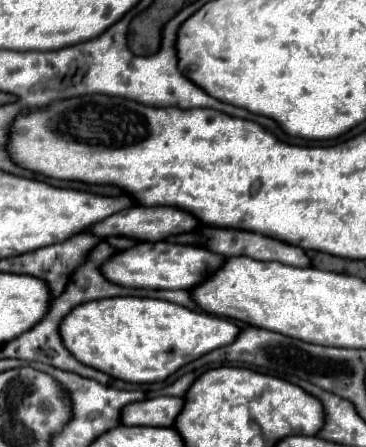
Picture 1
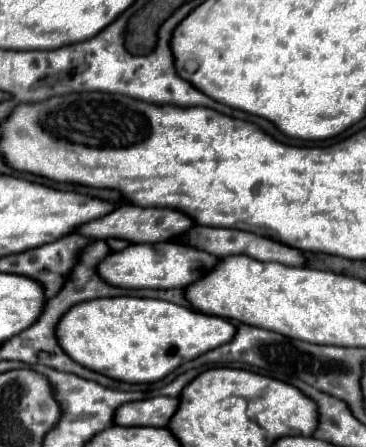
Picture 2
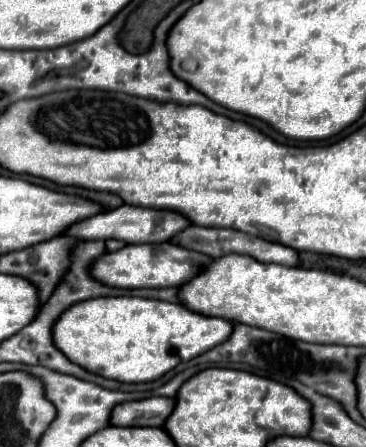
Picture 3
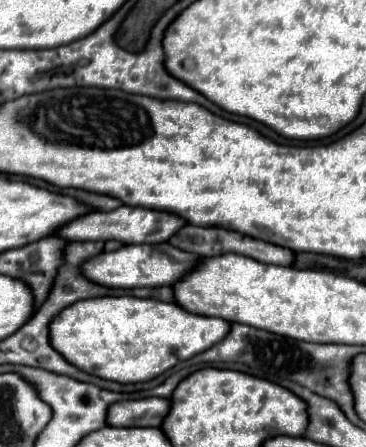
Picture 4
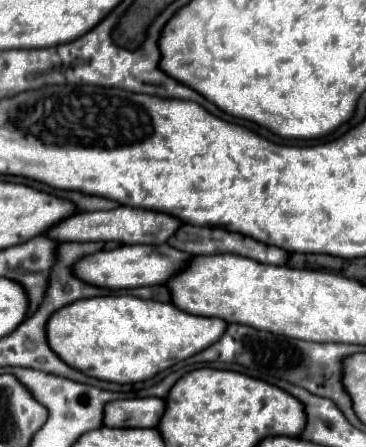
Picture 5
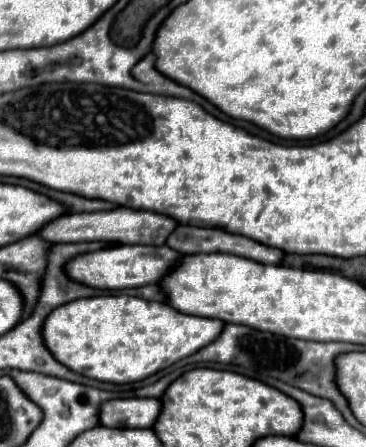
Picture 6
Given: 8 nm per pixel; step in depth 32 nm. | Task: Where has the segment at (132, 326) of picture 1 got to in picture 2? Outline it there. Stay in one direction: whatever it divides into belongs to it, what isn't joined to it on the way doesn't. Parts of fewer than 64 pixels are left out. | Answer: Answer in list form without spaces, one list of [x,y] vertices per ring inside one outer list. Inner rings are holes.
[[[134,296],[96,298],[76,304],[76,308],[70,308],[68,314],[64,314],[64,320],[56,324],[60,346],[72,360],[86,364],[108,378],[130,384],[162,380],[182,362],[194,360],[200,354],[230,342],[234,332],[236,328],[232,322],[224,318],[206,316],[164,300]]]

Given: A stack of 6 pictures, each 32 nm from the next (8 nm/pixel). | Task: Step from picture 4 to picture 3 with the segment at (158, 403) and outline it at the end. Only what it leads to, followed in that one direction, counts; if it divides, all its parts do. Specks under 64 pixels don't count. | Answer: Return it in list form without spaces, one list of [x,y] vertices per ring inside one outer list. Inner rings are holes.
[[[144,398],[116,404],[112,408],[112,426],[164,426],[174,408],[172,398]]]

